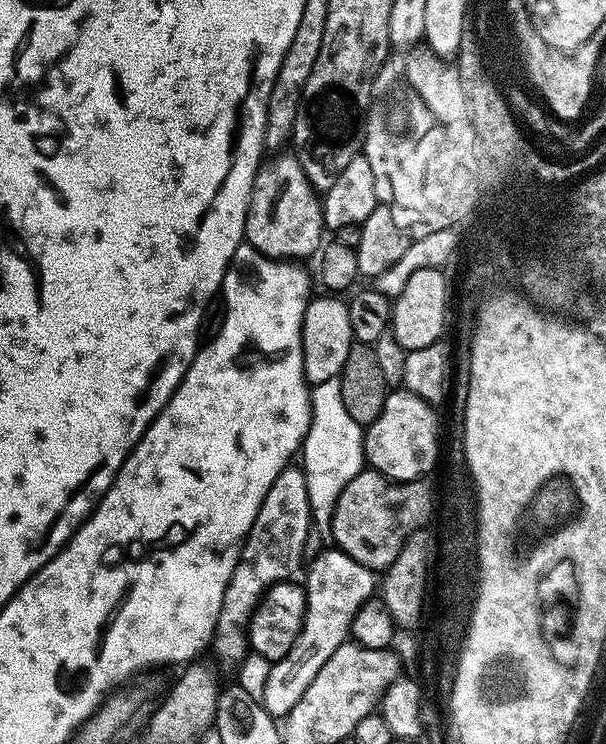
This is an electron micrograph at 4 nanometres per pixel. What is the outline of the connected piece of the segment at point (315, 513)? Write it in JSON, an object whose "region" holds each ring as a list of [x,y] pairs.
{"region":[[[338,378],[328,379],[315,385],[309,393],[311,400],[311,423],[308,426],[304,447],[300,451],[300,466],[306,478],[307,498],[310,499],[313,531],[326,544],[332,538],[334,506],[350,479],[363,471],[363,427],[346,411],[342,401],[341,384]]]}

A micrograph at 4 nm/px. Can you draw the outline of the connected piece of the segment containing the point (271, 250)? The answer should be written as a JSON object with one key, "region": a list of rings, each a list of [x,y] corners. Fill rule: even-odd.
{"region":[[[295,155],[280,156],[277,160],[261,163],[260,171],[256,173],[256,181],[252,187],[252,197],[248,207],[248,217],[244,227],[244,238],[251,248],[257,248],[271,260],[283,262],[304,262],[307,256],[315,257],[321,247],[320,235],[325,235],[324,209],[321,197],[306,178],[302,166]]]}

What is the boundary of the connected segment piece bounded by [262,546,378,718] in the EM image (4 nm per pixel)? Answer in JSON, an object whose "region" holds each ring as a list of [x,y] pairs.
{"region":[[[335,546],[325,547],[324,550],[325,552],[320,552],[313,558],[312,565],[310,565],[310,560],[307,565],[307,568],[309,567],[308,577],[302,580],[304,621],[300,627],[298,638],[294,638],[294,646],[290,646],[288,653],[269,667],[272,669],[269,670],[268,677],[264,680],[262,703],[264,709],[274,718],[288,716],[290,710],[294,710],[294,706],[298,706],[298,698],[302,698],[302,694],[306,694],[306,686],[310,686],[310,682],[314,682],[314,674],[318,674],[318,670],[322,670],[322,666],[326,666],[326,658],[330,658],[330,654],[334,654],[334,650],[338,650],[338,646],[342,646],[349,639],[354,614],[367,600],[373,599],[378,588],[378,576],[373,569],[362,566],[362,562],[354,562],[354,558],[350,558]]]}

